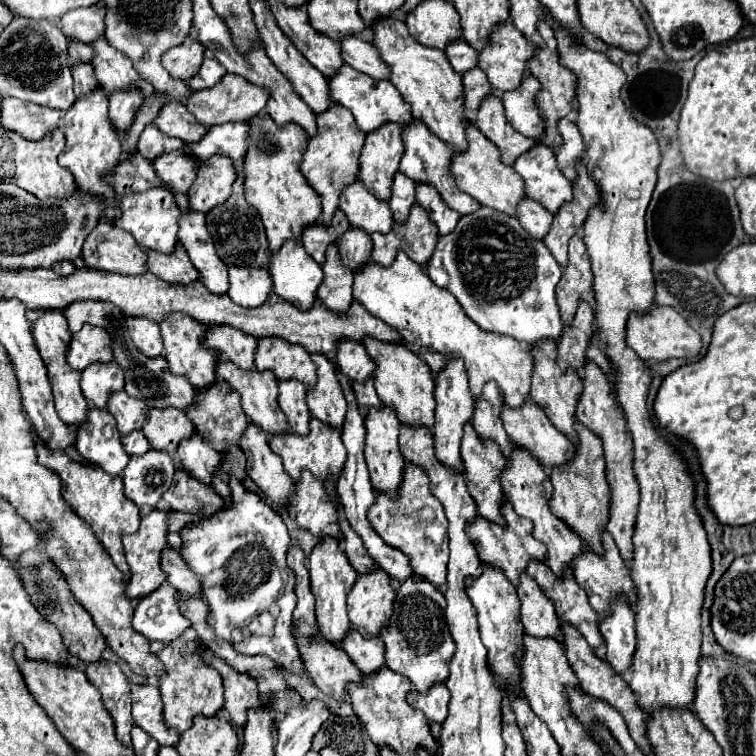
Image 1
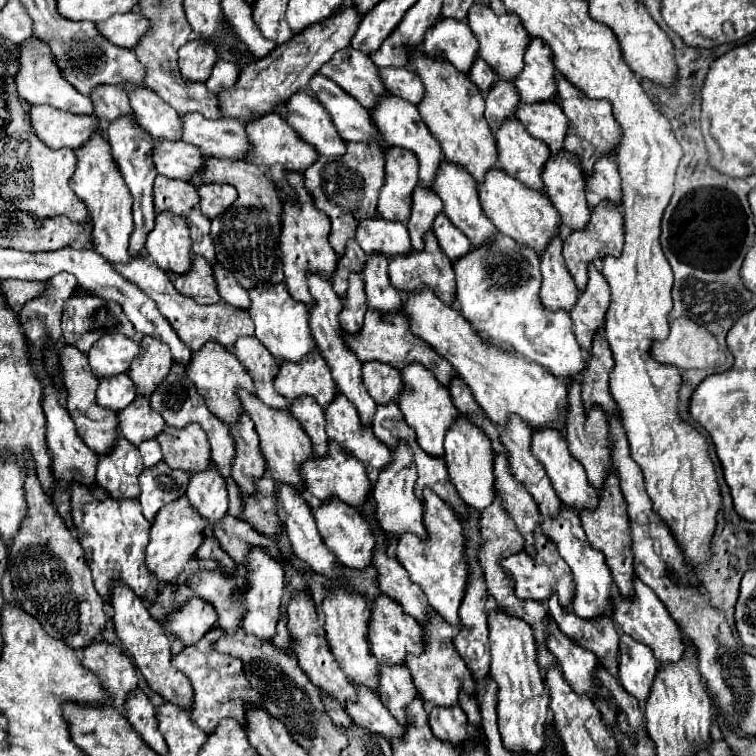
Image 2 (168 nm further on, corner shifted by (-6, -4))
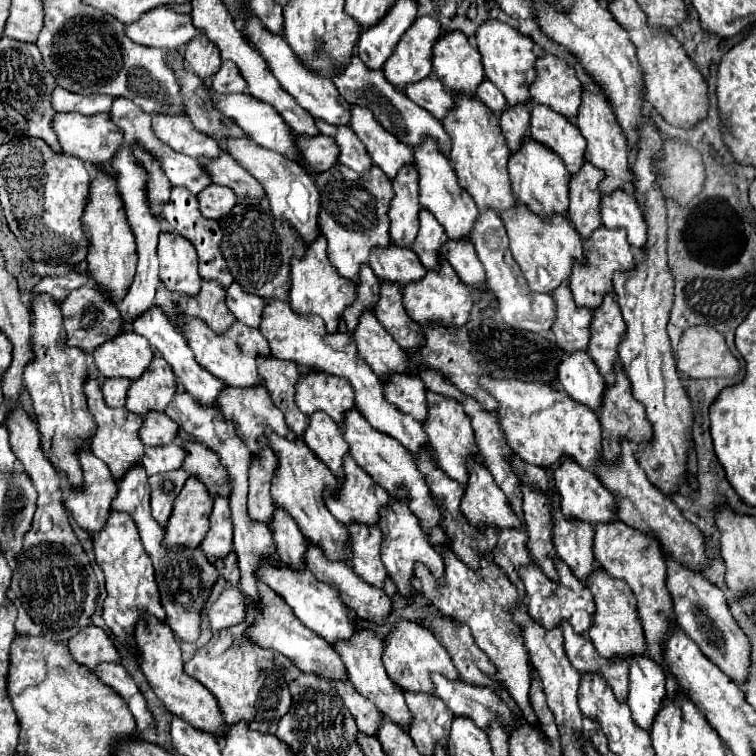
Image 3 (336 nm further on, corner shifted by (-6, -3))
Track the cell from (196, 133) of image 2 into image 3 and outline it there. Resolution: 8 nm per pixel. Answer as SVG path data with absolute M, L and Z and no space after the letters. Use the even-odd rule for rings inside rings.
M228 138L226 146L228 146L228 154L234 156L264 186L270 202L270 210L274 216L286 218L286 222L294 226L294 230L304 238L304 242L312 242L314 236L318 238L318 234L322 234L318 224L322 198L318 188L314 186L314 180L300 164L288 162L284 156L258 146L252 138Z

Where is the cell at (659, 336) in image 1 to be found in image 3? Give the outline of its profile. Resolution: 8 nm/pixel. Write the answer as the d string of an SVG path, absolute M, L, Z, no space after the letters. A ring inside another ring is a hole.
M692 326L686 330L676 346L678 372L688 378L732 378L740 372L740 362L732 356L726 340L710 326Z

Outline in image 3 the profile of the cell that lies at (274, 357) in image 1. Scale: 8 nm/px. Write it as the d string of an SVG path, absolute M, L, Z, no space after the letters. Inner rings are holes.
M308 372L300 378L296 386L296 404L304 414L326 412L336 424L342 424L346 410L354 406L354 388L346 378L334 374Z

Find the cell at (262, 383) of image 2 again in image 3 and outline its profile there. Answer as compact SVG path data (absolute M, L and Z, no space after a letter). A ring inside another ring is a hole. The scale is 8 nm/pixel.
M258 358L258 370L266 382L272 402L284 412L288 426L302 436L304 426L308 426L308 416L302 414L294 402L294 386L298 384L300 372L294 362L270 358Z

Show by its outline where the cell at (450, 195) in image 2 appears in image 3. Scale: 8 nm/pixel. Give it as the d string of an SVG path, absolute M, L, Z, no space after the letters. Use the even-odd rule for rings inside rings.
M486 210L484 214L480 214L472 234L474 234L472 244L476 248L476 254L486 268L488 288L498 296L500 316L514 328L522 328L522 330L530 330L530 332L548 332L556 318L554 298L550 294L536 294L528 288L528 282L524 280L518 264L510 256L506 228L504 228L504 222L498 218L498 214L494 210Z

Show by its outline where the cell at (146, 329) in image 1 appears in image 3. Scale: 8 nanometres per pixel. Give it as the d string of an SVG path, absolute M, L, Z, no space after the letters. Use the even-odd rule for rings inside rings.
M154 358L152 368L146 370L142 378L132 382L126 396L126 408L140 416L148 414L150 410L164 412L166 406L172 402L174 392L176 392L174 372L164 362L164 358Z

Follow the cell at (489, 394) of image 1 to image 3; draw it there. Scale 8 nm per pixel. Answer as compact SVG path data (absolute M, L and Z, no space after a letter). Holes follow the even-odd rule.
M552 498L554 506L554 546L560 560L564 560L574 576L584 582L594 572L594 526L586 522L566 520L560 512L560 498Z

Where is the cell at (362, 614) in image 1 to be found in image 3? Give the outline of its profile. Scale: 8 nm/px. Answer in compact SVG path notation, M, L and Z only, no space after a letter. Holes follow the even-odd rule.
M398 620L392 634L386 638L384 666L386 666L386 672L392 678L392 682L396 682L400 688L404 688L408 692L432 694L434 686L430 682L430 674L438 672L444 678L460 680L460 674L448 656L450 654L446 652L446 648L434 638L434 634L430 630L426 630L424 626L418 626L414 622L408 622L408 620Z

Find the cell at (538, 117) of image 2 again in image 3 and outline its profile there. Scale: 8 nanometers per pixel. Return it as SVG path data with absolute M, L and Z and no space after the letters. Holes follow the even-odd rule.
M536 104L530 118L530 136L554 150L564 160L568 172L576 174L582 168L586 140L582 138L580 130L562 114L550 110L548 106Z

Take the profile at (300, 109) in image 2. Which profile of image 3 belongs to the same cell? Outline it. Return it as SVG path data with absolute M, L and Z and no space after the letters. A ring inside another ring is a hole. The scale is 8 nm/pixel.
M316 120L316 124L322 134L332 136L336 140L336 144L340 146L340 162L342 164L346 164L348 168L352 168L358 174L368 172L374 166L374 162L370 160L370 156L366 152L366 146L362 146L362 142L354 134L354 130L350 130L348 126L332 126L324 120Z

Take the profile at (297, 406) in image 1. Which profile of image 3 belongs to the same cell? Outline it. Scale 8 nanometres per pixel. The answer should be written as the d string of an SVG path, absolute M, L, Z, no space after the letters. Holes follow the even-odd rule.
M316 412L310 416L310 428L302 440L342 480L342 458L350 452L350 446L346 446L340 426L328 414Z

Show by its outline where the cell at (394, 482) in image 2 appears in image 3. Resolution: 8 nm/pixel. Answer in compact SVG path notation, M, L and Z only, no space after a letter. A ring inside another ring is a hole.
M394 500L392 506L382 510L382 518L378 522L378 528L382 530L382 562L388 570L390 580L396 584L398 594L402 594L404 598L410 598L414 588L412 588L412 578L414 578L414 566L416 564L424 564L434 578L442 584L444 582L444 560L440 558L440 554L430 546L424 530L418 524L418 518L410 512L408 504L402 500Z

